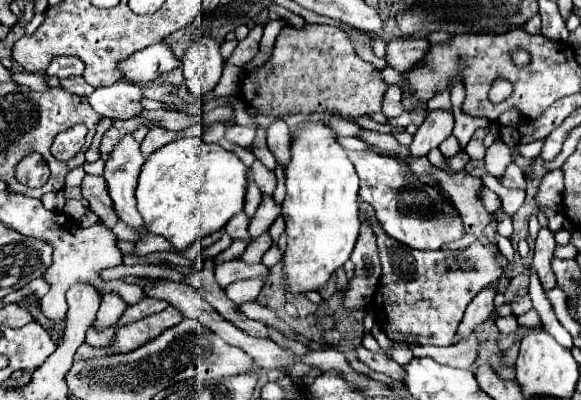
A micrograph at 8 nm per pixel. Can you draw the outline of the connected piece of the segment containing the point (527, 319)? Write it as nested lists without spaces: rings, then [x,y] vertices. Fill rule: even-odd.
[[[534,309],[518,316],[518,322],[520,322],[520,326],[524,326],[524,328],[528,328],[528,330],[536,329],[541,325],[541,319]]]

